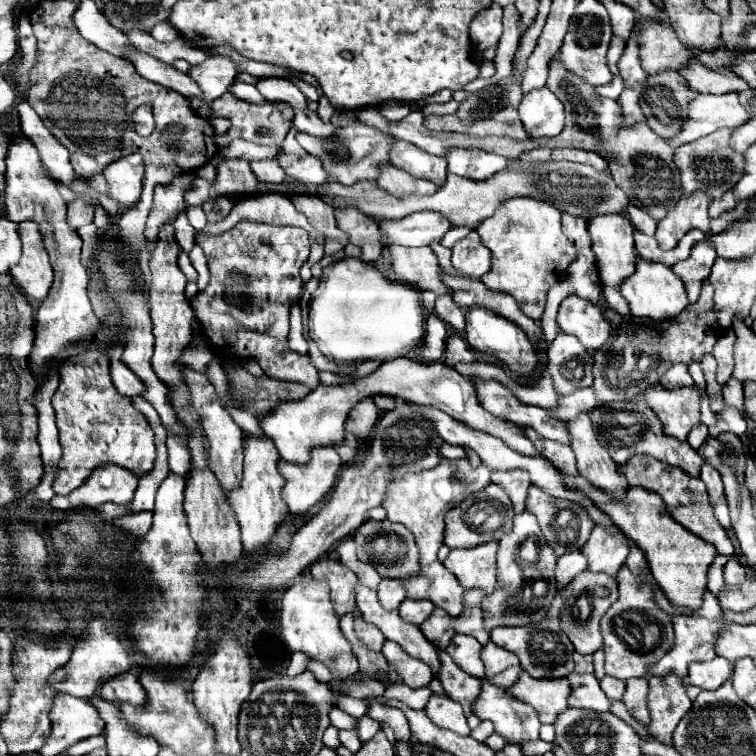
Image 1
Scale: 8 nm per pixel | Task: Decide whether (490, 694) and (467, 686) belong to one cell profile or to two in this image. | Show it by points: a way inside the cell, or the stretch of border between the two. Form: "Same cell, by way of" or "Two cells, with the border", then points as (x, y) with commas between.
Two cells, with the border (472, 714), (471, 709), (473, 708), (474, 700), (476, 700), (478, 694), (481, 692), (482, 689), (482, 678)

